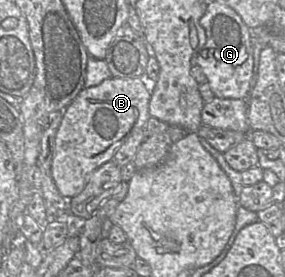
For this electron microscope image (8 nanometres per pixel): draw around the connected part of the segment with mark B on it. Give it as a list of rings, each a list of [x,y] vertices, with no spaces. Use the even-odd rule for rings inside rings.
[[[145,74],[141,77],[124,79],[111,77],[93,87],[84,87],[64,110],[55,136],[54,153],[51,163],[51,176],[59,193],[64,198],[77,196],[84,189],[94,170],[113,159],[117,149],[133,131],[143,129],[150,118],[149,102],[151,83]]]

